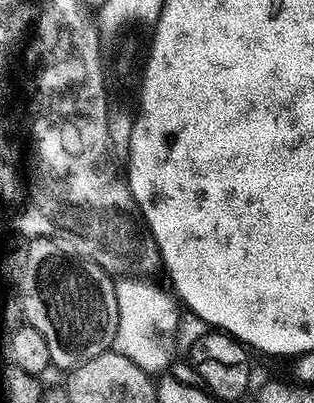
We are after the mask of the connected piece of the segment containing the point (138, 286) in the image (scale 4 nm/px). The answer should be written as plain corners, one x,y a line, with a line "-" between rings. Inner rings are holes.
138,277
119,280
119,300
125,315
125,331
119,332
112,350
127,356
136,365
149,373
162,373
176,353
176,341
180,327
179,302
169,291
166,292
-
128,327
127,331
126,328

